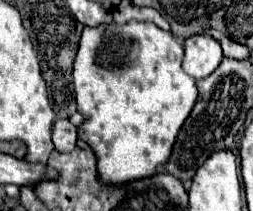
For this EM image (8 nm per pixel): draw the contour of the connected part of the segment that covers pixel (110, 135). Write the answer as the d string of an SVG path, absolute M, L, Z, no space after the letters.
M129 22L129 24L105 24L105 26L97 26L97 28L89 28L85 26L83 28L83 34L81 34L81 42L79 42L79 50L77 50L77 56L75 56L75 64L73 64L73 86L75 86L75 96L77 96L77 110L83 114L83 124L79 126L79 138L85 140L97 154L97 170L101 174L101 180L105 184L125 184L125 182L131 182L131 180L137 180L137 178L145 178L145 176L151 176L155 174L169 158L171 154L171 148L173 148L173 142L177 138L177 132L179 128L183 126L185 118L189 116L195 100L197 100L197 86L195 86L195 78L187 76L181 68L181 60L183 60L183 46L181 42L171 34L171 32L165 32L161 28L157 28L155 24L151 22Z

